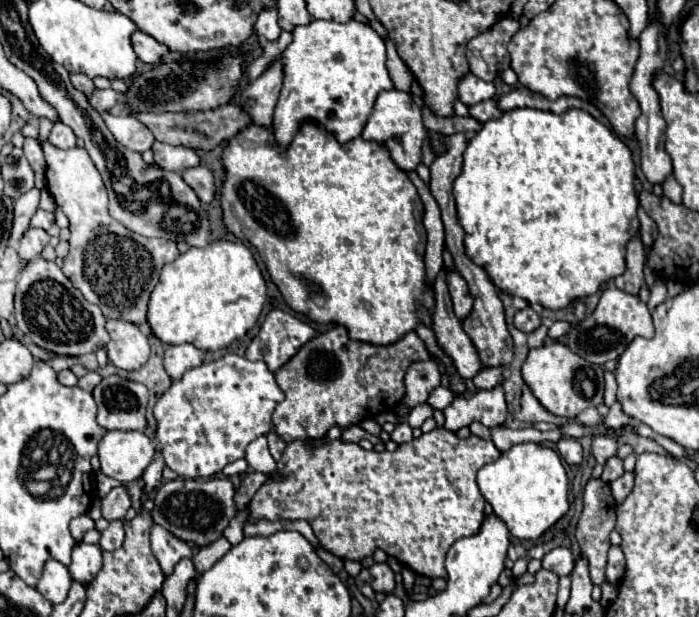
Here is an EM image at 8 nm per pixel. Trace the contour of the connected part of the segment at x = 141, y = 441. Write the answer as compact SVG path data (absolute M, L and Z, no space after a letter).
M110 430L98 442L100 470L120 482L138 480L154 454L154 446L144 432Z

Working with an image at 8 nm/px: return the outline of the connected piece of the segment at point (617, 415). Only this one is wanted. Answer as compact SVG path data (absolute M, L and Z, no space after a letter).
M614 402L614 404L610 406L608 416L604 418L604 424L606 424L606 426L624 426L624 424L628 424L628 422L630 422L630 418L622 412L620 404Z

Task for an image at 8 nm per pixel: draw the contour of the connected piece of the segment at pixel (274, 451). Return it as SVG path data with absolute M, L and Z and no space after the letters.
M270 430L270 432L266 434L266 438L268 438L270 454L274 456L274 460L280 460L280 456L282 456L282 452L284 452L284 448L286 448L286 442L284 442L274 430Z

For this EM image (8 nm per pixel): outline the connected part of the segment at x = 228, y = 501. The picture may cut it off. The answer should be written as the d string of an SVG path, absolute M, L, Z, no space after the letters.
M176 478L172 482L164 482L156 488L152 520L160 524L170 534L178 536L184 542L192 542L196 546L208 546L224 536L230 520L238 514L238 506L234 502L234 484L228 478L208 478L208 480L190 480Z

